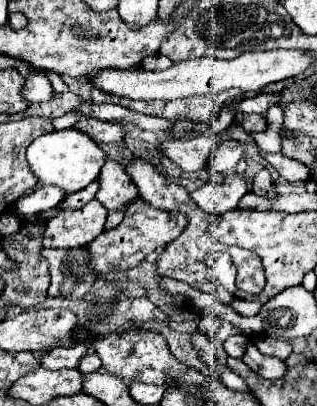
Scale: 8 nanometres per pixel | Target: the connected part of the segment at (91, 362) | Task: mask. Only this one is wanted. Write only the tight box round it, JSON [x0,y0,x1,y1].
[78,353,102,373]

